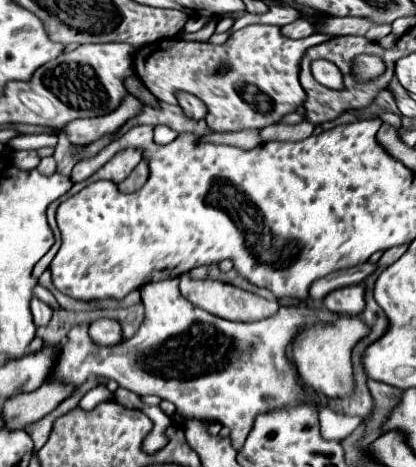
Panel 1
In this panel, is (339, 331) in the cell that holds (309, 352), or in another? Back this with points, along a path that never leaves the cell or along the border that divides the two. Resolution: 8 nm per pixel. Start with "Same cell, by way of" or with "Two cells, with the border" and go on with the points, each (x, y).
Same cell, by way of (323, 338)

